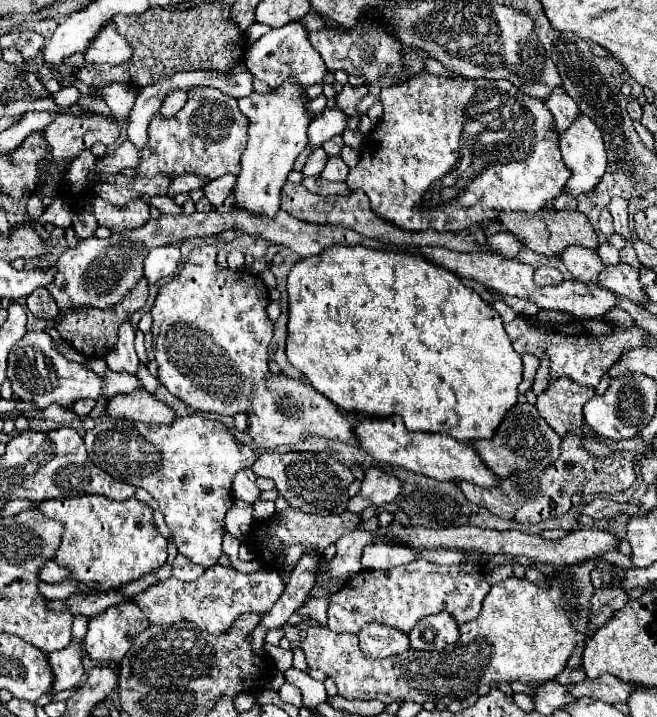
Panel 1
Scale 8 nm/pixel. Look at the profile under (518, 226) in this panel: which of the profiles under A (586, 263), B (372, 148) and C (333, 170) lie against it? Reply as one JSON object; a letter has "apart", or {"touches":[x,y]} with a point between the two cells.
{"A":{"touches":[580,246]},"B":{"touches":[522,212]},"C":"apart"}

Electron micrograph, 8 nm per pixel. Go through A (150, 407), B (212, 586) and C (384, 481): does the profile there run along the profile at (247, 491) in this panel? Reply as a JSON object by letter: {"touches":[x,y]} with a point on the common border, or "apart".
{"A":"apart","B":"apart","C":"apart"}

